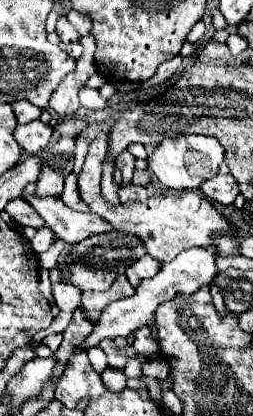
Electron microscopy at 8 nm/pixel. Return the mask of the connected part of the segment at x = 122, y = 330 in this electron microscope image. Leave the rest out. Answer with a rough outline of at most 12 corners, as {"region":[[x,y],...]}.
{"region":[[181,251],[109,303],[73,353],[147,325],[159,305],[213,281],[215,251]]}

